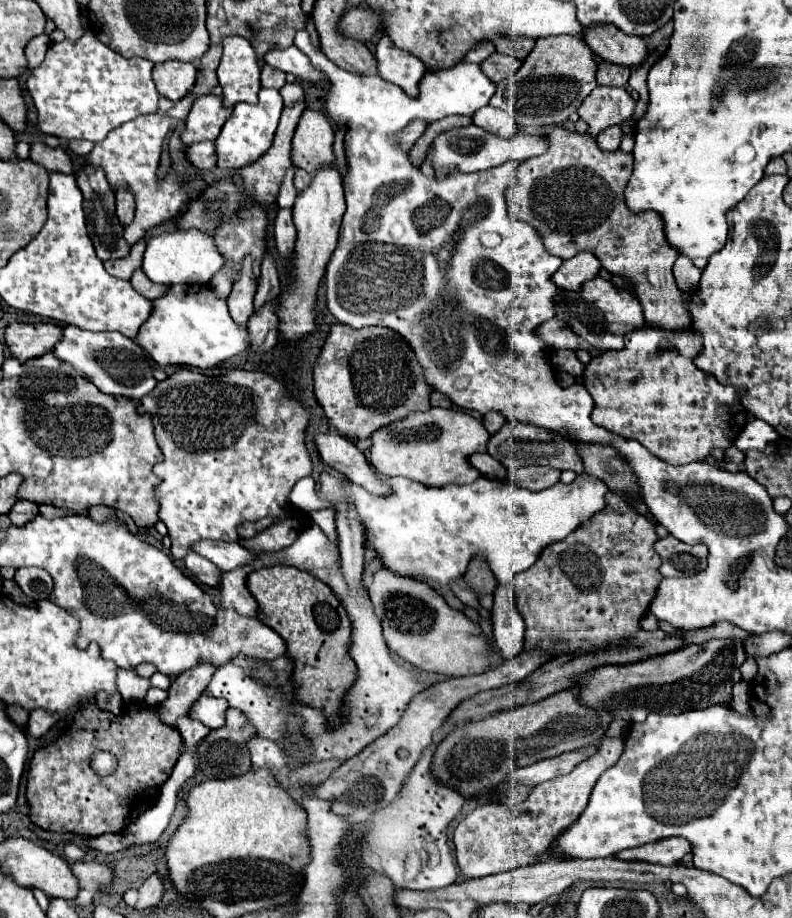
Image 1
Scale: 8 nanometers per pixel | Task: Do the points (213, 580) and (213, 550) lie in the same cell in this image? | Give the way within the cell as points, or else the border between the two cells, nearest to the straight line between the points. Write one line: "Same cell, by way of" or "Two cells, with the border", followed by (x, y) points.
Two cells, with the border (190, 550), (193, 550), (195, 553), (201, 555), (201, 557), (204, 557), (205, 559), (211, 561), (211, 563), (214, 563), (222, 572)

